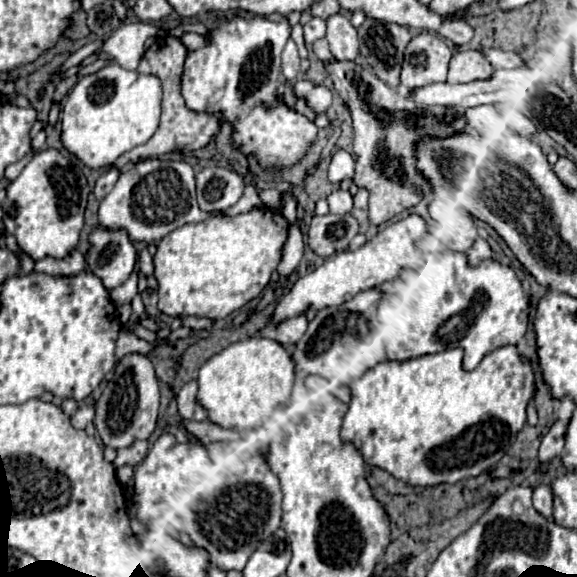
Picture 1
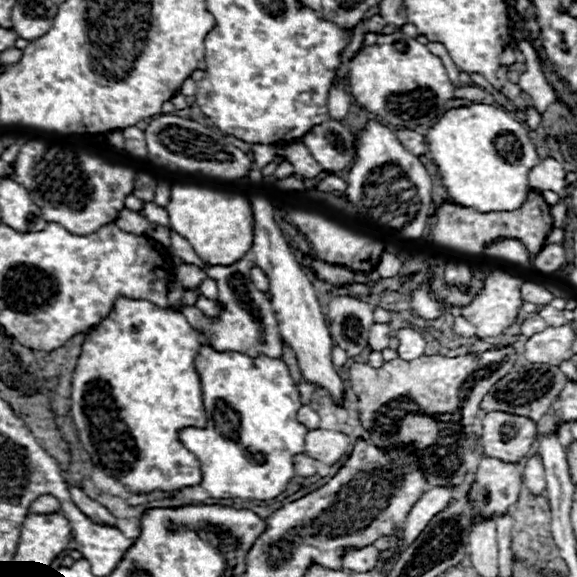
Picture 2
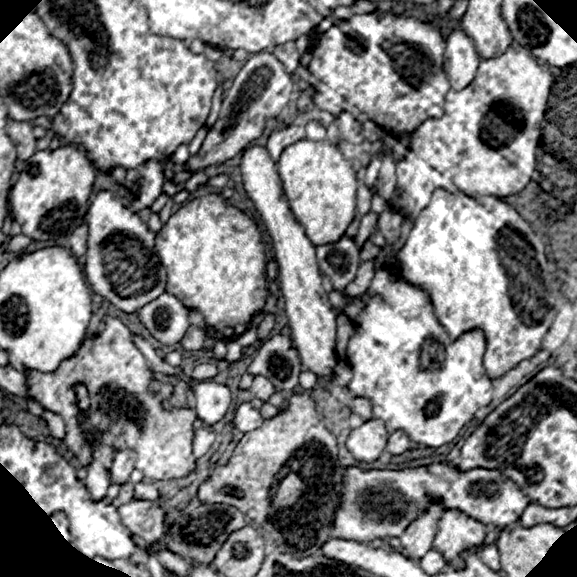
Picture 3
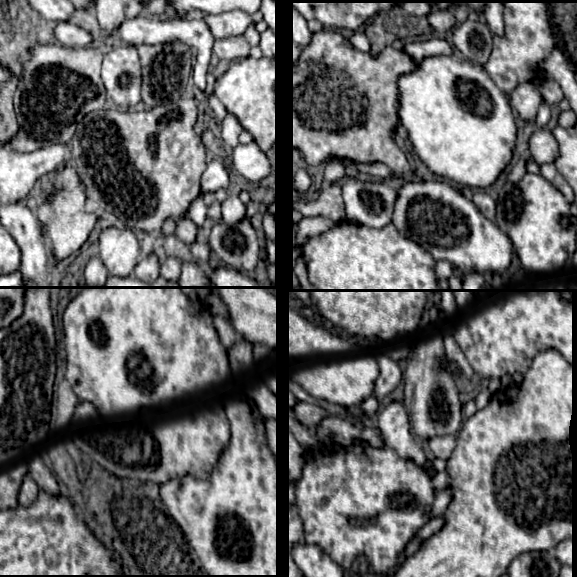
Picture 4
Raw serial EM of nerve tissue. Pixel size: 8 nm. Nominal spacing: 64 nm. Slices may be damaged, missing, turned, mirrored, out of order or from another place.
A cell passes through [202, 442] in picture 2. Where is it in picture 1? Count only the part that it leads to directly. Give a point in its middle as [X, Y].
[482, 309]

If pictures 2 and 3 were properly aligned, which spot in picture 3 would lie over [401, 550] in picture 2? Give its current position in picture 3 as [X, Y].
[379, 567]

